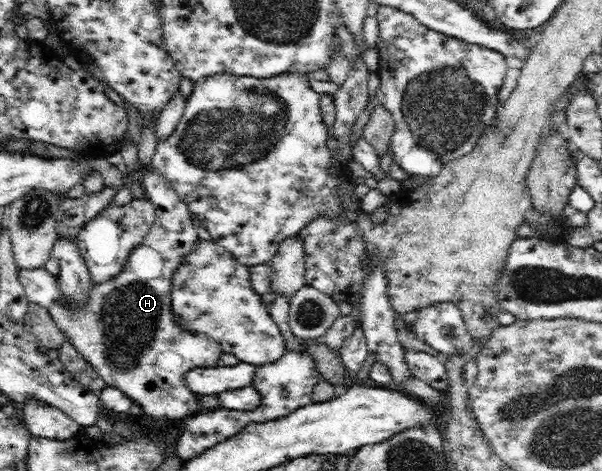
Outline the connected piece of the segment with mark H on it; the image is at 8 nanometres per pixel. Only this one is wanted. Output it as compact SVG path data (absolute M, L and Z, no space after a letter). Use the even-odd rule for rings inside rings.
M146 170L143 174L143 185L147 199L155 205L154 224L151 224L144 242L136 247L128 257L127 264L119 275L105 283L94 283L88 298L77 307L68 307L61 299L60 285L55 275L46 268L22 270L18 268L18 279L26 291L29 302L47 308L58 328L65 334L76 350L89 362L89 365L99 374L105 384L121 390L132 399L133 404L143 410L143 418L151 421L174 422L181 424L188 416L201 412L198 405L198 395L188 389L184 376L192 368L203 366L212 368L218 365L224 349L215 340L206 335L196 335L176 323L172 314L172 276L186 256L196 249L201 239L194 229L192 213L188 205L176 194L169 182L155 170Z

